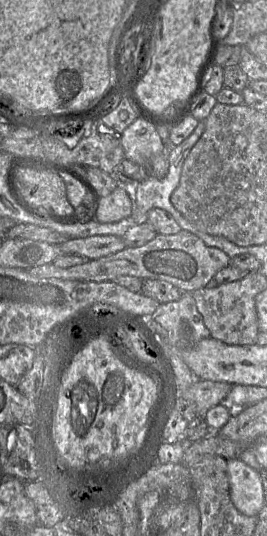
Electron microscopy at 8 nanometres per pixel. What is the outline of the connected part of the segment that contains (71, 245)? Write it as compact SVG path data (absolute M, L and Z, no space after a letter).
M96 235L86 238L69 239L60 244L63 254L80 255L88 259L99 259L115 254L126 248L122 237Z

